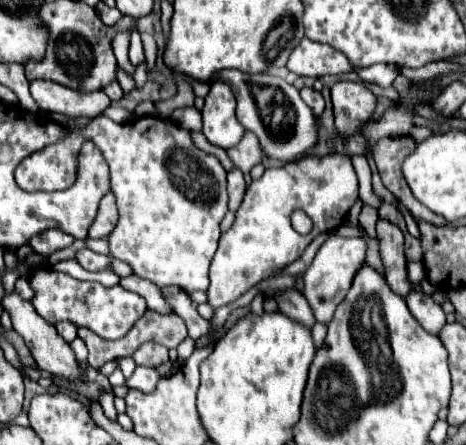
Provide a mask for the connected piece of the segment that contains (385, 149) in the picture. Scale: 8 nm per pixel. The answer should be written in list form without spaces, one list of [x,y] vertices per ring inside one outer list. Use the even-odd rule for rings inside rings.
[[[408,136],[402,138],[382,138],[372,146],[372,154],[380,172],[380,178],[384,182],[384,186],[398,198],[398,202],[402,202],[412,216],[426,220],[430,224],[436,226],[444,226],[446,222],[442,220],[442,216],[432,214],[430,210],[426,210],[410,192],[402,172],[400,172],[400,164],[404,162],[406,154],[410,154],[416,148],[416,142]]]

